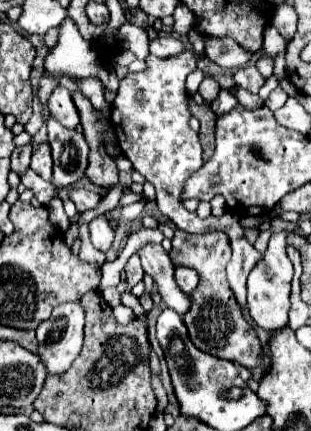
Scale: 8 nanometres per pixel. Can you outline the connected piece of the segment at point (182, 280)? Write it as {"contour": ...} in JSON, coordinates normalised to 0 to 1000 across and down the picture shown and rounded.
{"contour":[[[563,622],[563,654],[595,682],[614,682],[640,659],[640,640],[614,622]]]}

